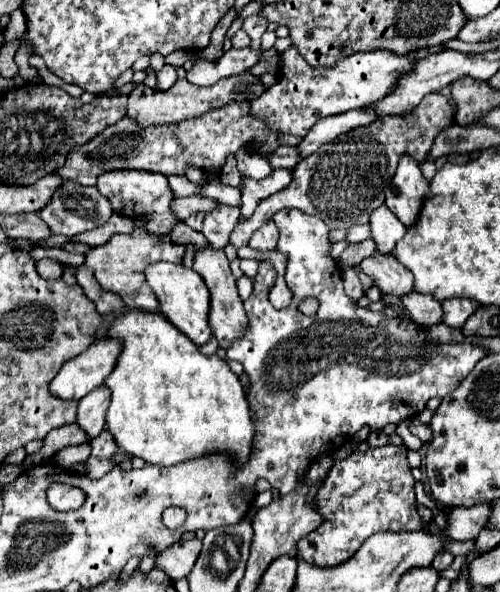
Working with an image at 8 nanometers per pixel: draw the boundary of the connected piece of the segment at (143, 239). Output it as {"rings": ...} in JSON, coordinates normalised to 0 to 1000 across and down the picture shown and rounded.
{"rings":[[[270,385],[262,395],[230,395],[230,402],[222,402],[222,409],[214,409],[214,416],[186,416],[170,426],[170,453],[182,453],[190,459],[194,476],[202,480],[206,490],[230,493],[246,503],[246,510],[254,514],[254,520],[274,520],[274,524],[302,524],[310,527],[318,520],[318,510],[306,497],[306,490],[298,486],[286,456],[302,446],[302,443],[318,443],[318,439],[334,439],[334,443],[362,443],[362,432],[370,426],[366,412],[350,412],[334,402],[318,402],[314,395],[298,395],[290,385]]]}

